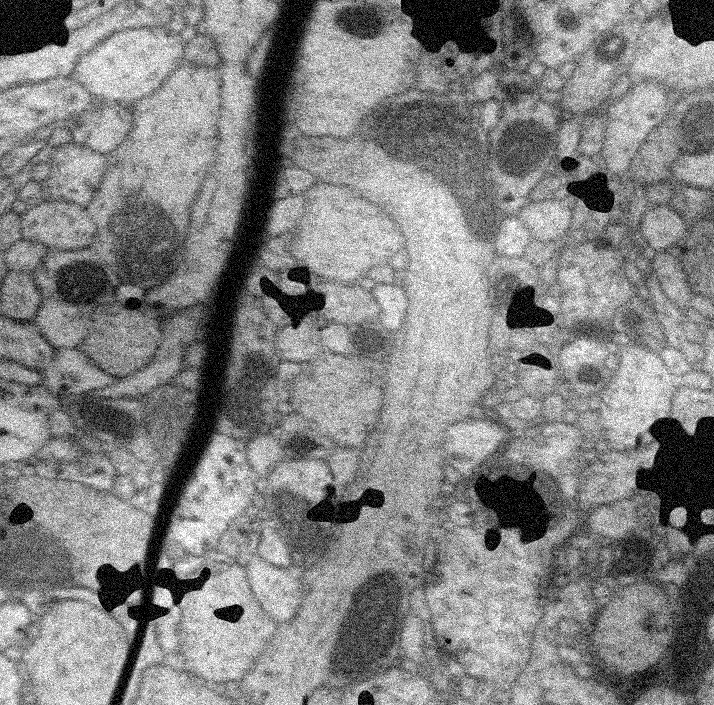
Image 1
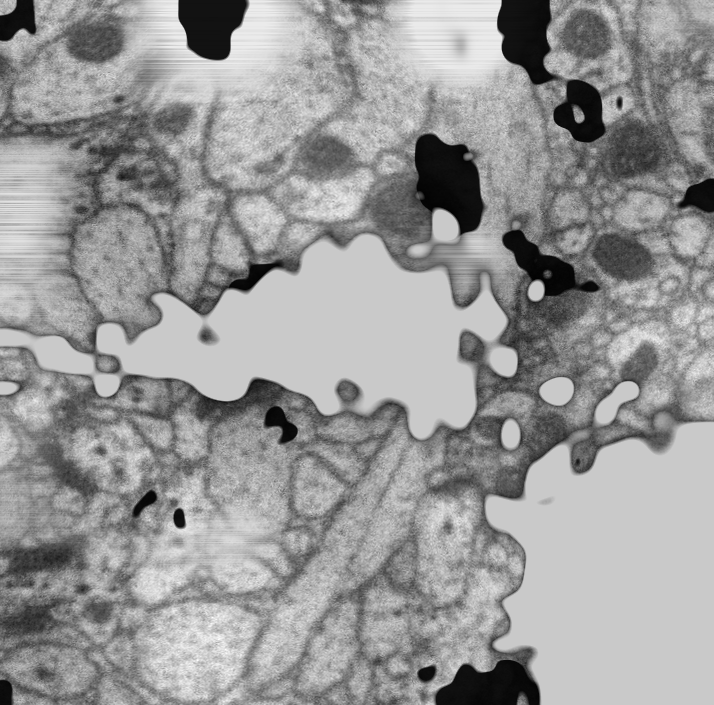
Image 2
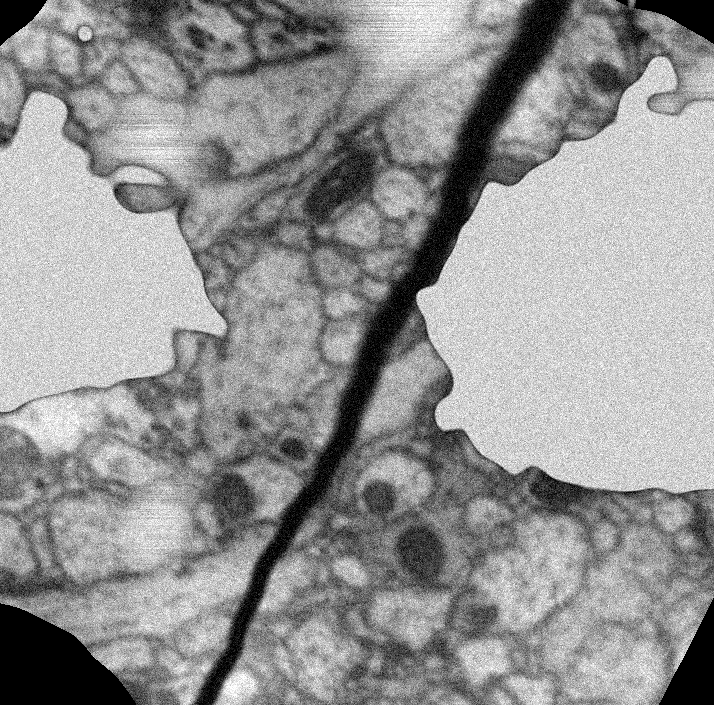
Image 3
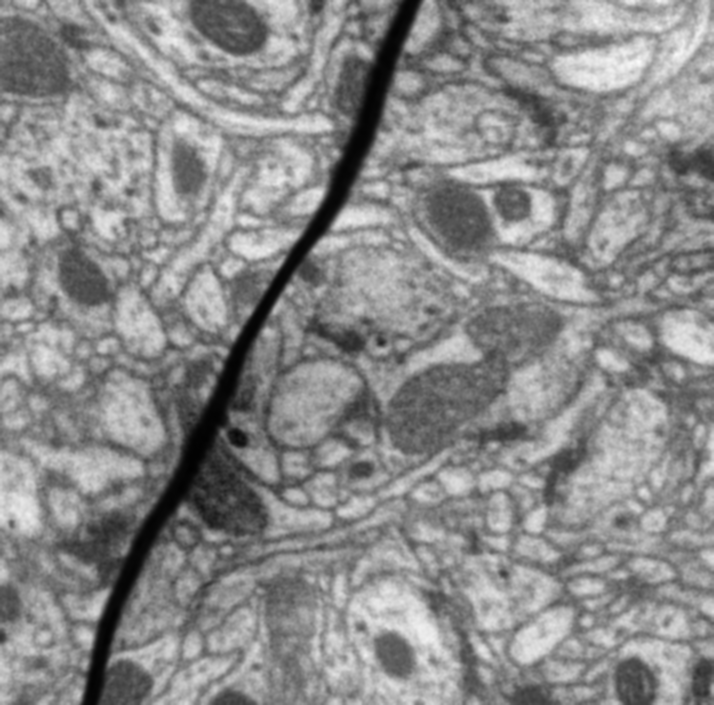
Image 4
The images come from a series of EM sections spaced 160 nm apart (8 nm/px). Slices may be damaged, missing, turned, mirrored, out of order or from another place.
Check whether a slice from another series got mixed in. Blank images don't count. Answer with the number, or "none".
4

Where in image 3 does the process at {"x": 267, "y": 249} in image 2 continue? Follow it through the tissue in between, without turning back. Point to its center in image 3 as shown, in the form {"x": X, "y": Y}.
{"x": 399, "y": 194}

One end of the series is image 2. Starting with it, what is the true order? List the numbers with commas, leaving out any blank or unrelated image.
2, 3, 1

